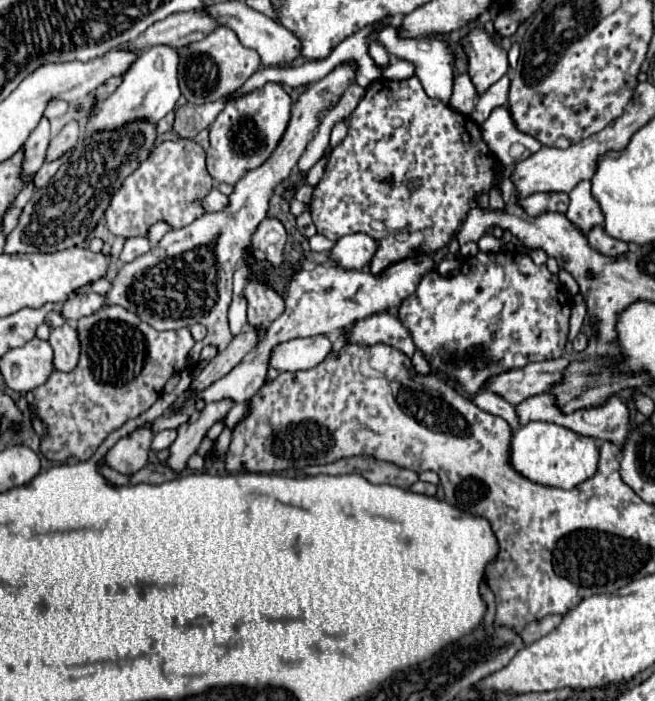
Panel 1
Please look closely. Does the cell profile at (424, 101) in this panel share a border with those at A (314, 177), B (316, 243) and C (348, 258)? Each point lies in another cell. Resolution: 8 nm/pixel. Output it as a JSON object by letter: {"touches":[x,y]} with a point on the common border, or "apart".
{"A":{"touches":[324,169]},"B":{"touches":[326,237]},"C":{"touches":[366,234]}}

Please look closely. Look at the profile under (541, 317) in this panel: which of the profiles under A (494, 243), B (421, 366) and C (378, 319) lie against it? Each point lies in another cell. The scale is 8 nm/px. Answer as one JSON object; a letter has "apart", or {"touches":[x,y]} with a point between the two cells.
{"A":{"touches":[490,252]},"B":{"touches":[425,358]},"C":{"touches":[408,330]}}

